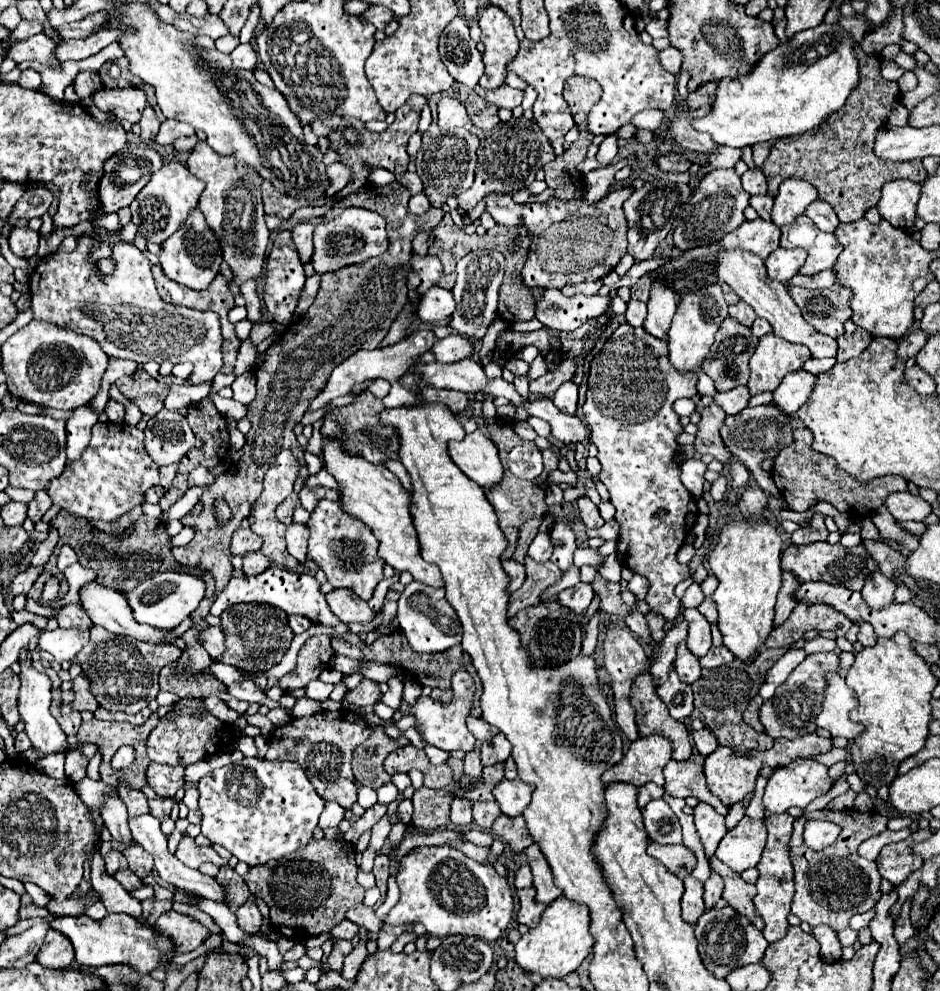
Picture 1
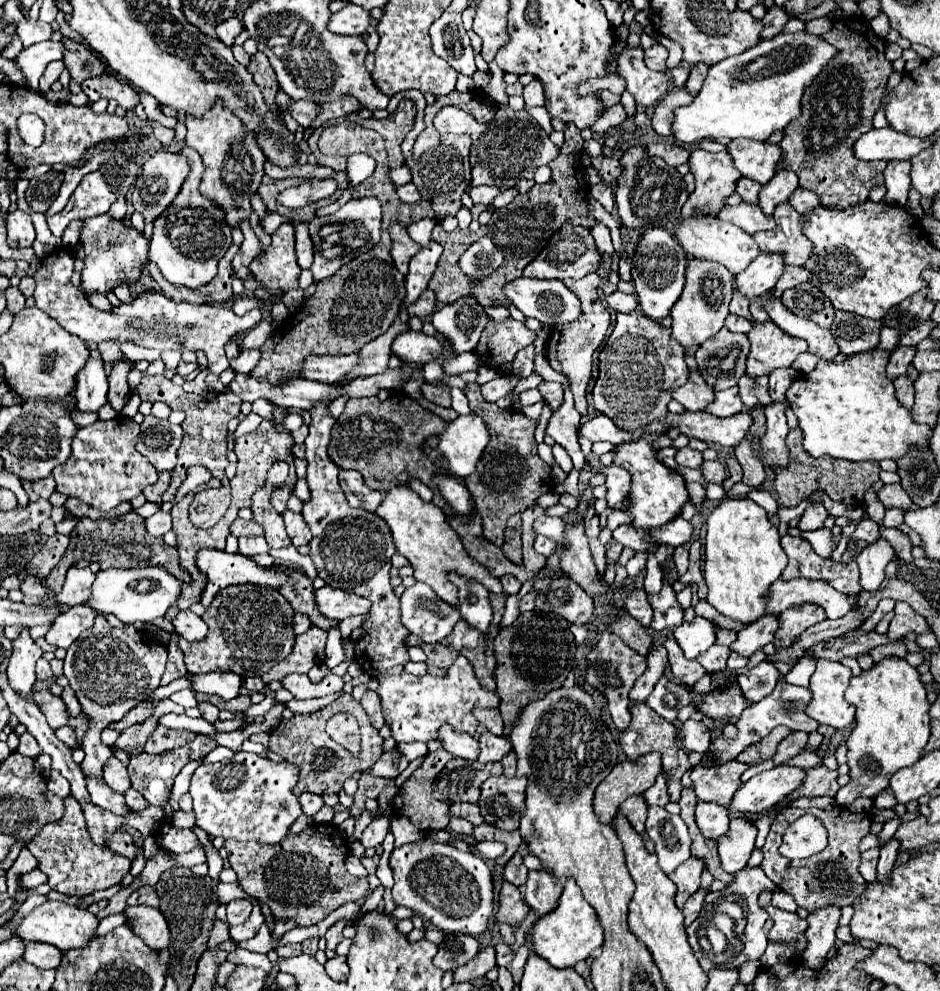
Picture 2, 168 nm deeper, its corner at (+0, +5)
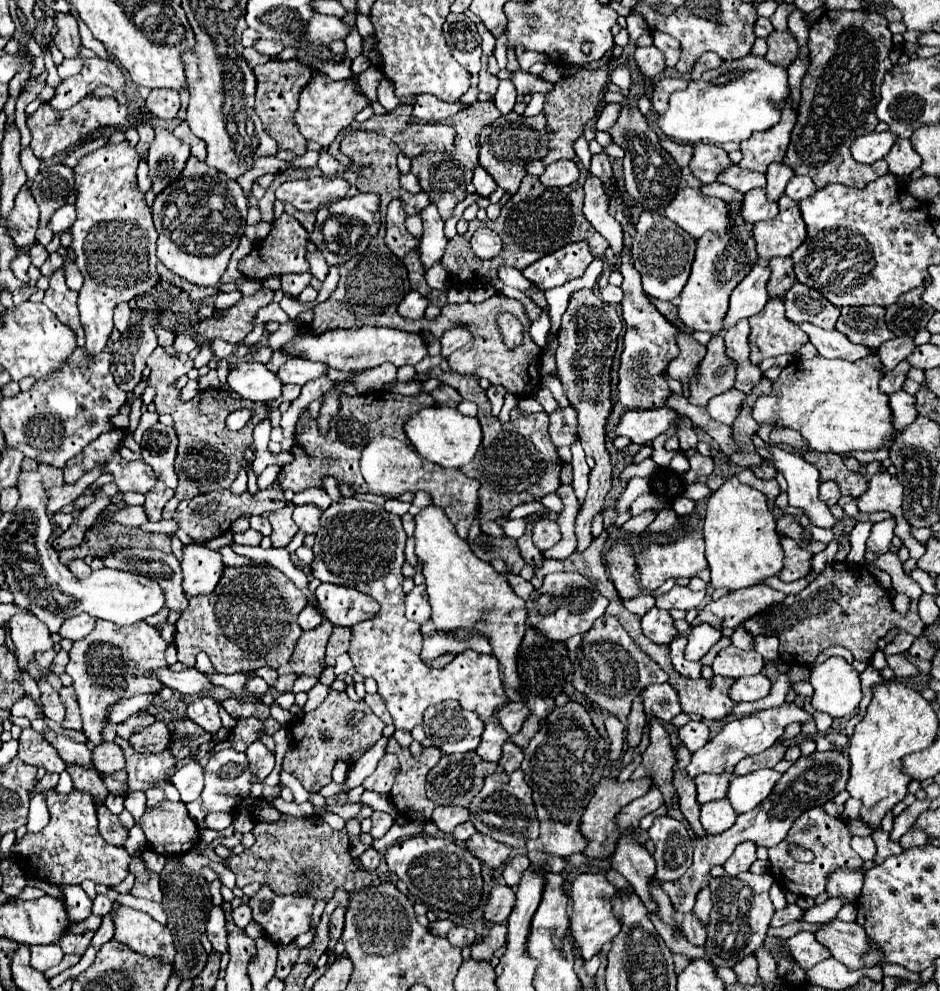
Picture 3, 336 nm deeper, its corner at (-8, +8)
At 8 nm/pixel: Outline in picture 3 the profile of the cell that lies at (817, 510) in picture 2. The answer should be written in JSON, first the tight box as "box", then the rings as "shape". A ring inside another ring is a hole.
{"box":[820,480,840,506],"shape":[[[826,480],[820,484],[820,498],[828,504],[828,506],[834,506],[840,498],[840,490],[838,490],[838,484],[834,480]]]}

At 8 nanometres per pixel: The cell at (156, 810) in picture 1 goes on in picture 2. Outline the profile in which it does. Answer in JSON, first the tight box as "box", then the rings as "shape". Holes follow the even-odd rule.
{"box":[126,789,150,811],"shape":[[[130,789],[130,791],[126,791],[126,803],[134,809],[134,811],[144,811],[150,803],[148,803],[148,799],[140,793],[140,791],[136,791],[136,789]]]}

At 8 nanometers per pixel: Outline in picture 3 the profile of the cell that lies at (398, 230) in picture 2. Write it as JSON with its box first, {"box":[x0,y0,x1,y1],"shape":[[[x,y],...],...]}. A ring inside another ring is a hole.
{"box":[384,200,418,258],"shape":[[[392,200],[386,212],[386,238],[384,240],[386,240],[386,246],[398,258],[404,258],[404,254],[418,248],[418,240],[412,238],[412,234],[408,234],[404,226],[404,218],[406,218],[406,212],[402,204],[398,200]]]}

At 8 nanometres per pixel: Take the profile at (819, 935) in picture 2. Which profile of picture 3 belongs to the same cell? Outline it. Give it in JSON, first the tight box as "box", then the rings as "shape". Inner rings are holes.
{"box":[826,870,862,902],"shape":[[[832,870],[832,874],[828,874],[826,892],[830,896],[844,896],[848,902],[854,902],[862,890],[862,882],[862,870]]]}

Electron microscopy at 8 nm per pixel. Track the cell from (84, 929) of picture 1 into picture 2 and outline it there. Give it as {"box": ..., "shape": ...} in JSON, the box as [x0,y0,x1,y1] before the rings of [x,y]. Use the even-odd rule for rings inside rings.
{"box":[16,901,100,951],"shape":[[[48,901],[44,905],[36,907],[22,921],[22,925],[16,929],[16,935],[22,941],[42,941],[42,943],[56,945],[60,951],[68,951],[68,949],[84,949],[84,945],[90,945],[94,941],[94,933],[98,929],[98,925],[100,925],[100,919],[86,909],[70,907],[70,905],[58,903],[58,901]]]}

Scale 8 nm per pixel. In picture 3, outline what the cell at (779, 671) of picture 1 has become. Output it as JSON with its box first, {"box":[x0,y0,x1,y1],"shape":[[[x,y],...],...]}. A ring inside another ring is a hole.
{"box":[728,674,770,702],"shape":[[[754,674],[738,678],[728,694],[734,702],[756,702],[768,696],[768,692],[770,692],[770,680],[764,674]]]}

